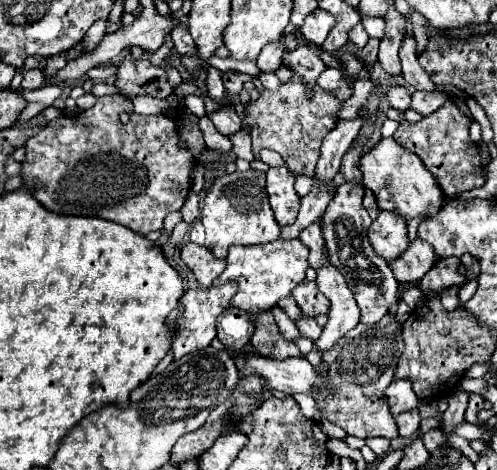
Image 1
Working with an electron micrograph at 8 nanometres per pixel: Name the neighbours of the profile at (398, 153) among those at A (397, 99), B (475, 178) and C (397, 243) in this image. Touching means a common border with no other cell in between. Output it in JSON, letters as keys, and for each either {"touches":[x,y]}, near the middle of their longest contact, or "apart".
{"A":"apart","B":{"touches":[423,165]},"C":{"touches":[394,214]}}

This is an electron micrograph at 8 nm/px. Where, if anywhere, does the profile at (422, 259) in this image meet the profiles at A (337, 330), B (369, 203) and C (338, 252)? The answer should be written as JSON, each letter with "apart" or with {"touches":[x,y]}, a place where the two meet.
{"A":"apart","B":"apart","C":{"touches":[392,273]}}

